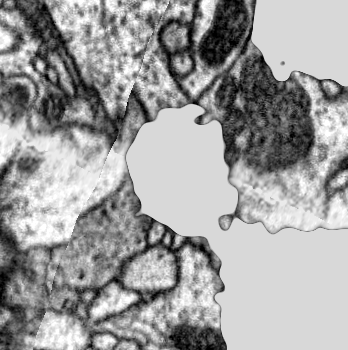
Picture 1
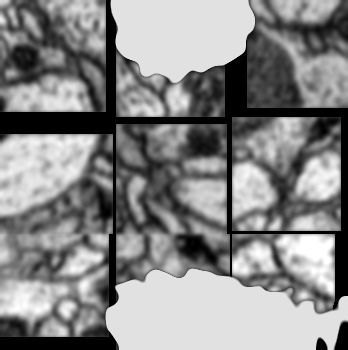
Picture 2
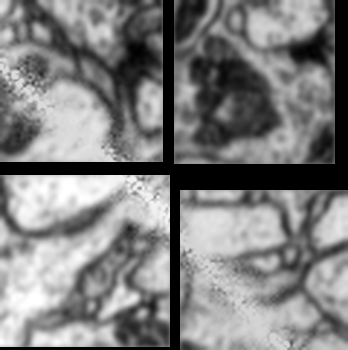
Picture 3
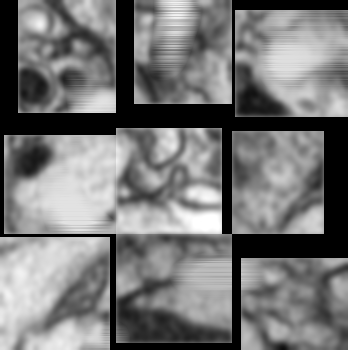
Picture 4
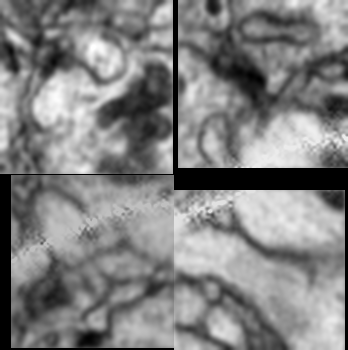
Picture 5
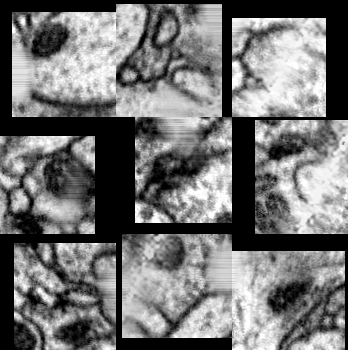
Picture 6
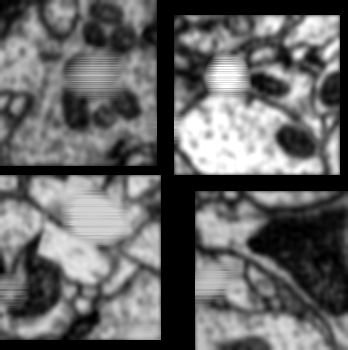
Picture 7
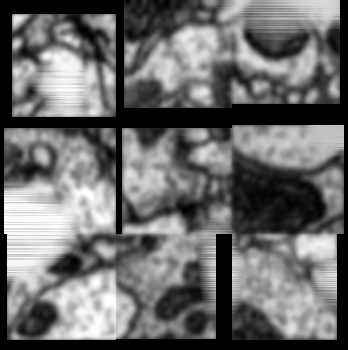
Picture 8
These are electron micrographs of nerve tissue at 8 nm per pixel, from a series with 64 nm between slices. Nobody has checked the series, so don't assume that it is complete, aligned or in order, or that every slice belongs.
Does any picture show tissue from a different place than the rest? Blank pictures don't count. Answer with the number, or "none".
none

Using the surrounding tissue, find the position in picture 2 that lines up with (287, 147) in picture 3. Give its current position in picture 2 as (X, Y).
(283, 133)

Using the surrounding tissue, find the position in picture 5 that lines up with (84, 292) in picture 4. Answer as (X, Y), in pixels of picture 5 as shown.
(264, 334)

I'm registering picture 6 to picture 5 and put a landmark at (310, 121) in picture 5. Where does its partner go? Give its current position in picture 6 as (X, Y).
(95, 349)

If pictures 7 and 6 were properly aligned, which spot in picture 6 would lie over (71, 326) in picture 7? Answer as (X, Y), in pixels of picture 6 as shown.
(32, 220)

